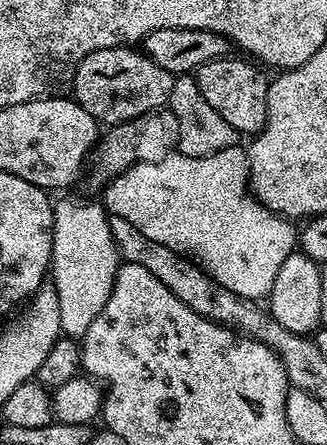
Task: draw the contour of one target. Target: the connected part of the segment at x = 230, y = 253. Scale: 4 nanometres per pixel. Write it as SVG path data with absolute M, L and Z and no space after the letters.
M234 145L203 157L187 157L178 153L172 153L159 161L149 161L148 163L135 162L102 188L101 193L103 193L103 196L101 196L101 202L111 215L125 217L125 221L130 221L136 229L141 229L141 233L145 233L145 237L149 237L149 241L157 241L161 245L168 247L171 251L178 251L179 254L190 257L202 267L205 274L213 277L213 281L225 285L225 289L230 289L232 293L237 293L246 299L263 301L270 296L273 289L273 280L277 278L277 273L281 269L281 264L285 261L285 257L289 257L291 252L296 250L297 227L292 220L280 215L277 211L269 210L265 204L260 203L252 195L247 173L247 151L240 147L239 145Z

